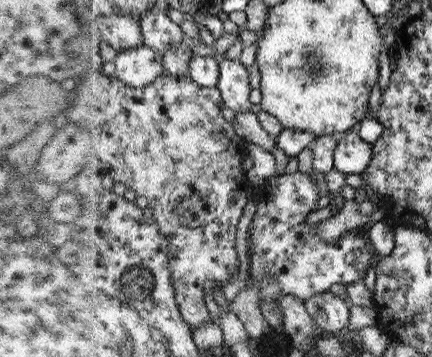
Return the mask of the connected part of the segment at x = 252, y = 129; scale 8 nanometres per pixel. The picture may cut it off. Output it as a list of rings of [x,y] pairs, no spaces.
[[[252,112],[239,113],[233,121],[236,134],[243,138],[246,144],[258,144],[266,148],[268,152],[275,153],[281,144],[281,139],[264,128],[262,121],[259,120],[259,114]]]

